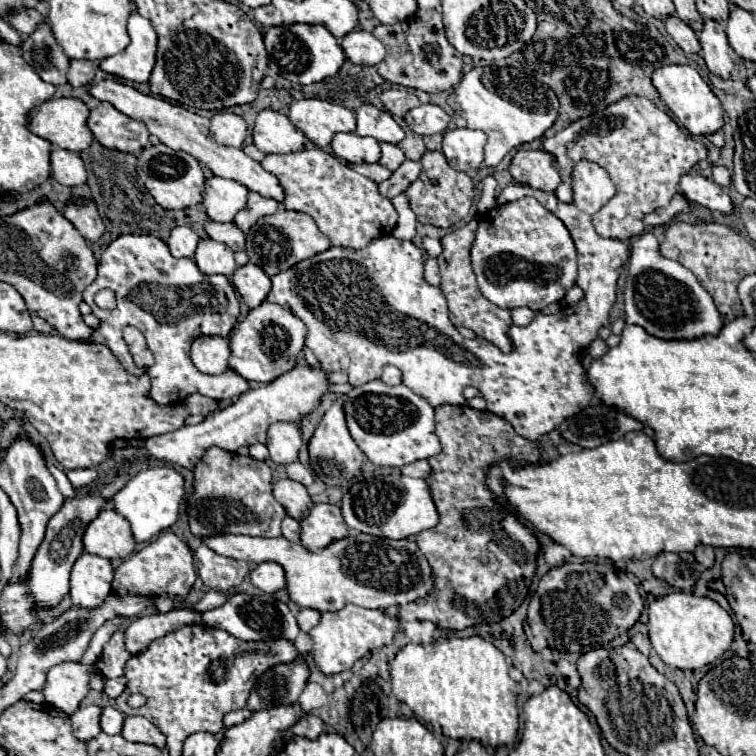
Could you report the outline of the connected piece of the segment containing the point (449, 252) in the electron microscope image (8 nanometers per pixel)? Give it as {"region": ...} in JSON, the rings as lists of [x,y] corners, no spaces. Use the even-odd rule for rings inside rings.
{"region":[[[472,218],[466,226],[462,226],[460,230],[454,230],[450,234],[446,234],[442,238],[442,254],[436,258],[438,266],[440,266],[440,276],[442,276],[442,292],[448,300],[448,312],[450,312],[450,322],[454,326],[466,326],[470,330],[476,332],[478,338],[490,340],[496,348],[500,348],[502,352],[512,352],[512,340],[508,338],[508,328],[512,326],[512,318],[510,318],[510,310],[498,308],[496,304],[492,304],[490,300],[486,300],[476,284],[476,276],[472,272],[472,264],[470,264],[470,248],[474,244],[474,236],[476,236],[476,228],[478,228],[478,218]]]}

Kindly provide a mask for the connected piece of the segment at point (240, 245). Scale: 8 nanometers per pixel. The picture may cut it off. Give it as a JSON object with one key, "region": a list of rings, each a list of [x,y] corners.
{"region":[[[208,222],[208,224],[206,224],[206,232],[208,232],[208,236],[210,236],[212,240],[230,246],[234,252],[244,250],[244,234],[242,234],[232,222],[228,222],[228,224]]]}

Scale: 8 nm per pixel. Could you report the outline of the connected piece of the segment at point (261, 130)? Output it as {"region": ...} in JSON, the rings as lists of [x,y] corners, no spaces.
{"region":[[[262,110],[254,124],[254,146],[264,154],[288,154],[304,148],[304,132],[300,132],[288,116],[276,110]]]}

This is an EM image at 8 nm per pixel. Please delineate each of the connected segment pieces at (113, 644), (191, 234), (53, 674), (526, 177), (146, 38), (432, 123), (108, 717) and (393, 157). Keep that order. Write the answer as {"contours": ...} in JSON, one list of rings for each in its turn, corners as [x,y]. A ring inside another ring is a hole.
{"contours":[[[[116,632],[104,646],[102,656],[96,660],[96,666],[106,678],[118,678],[124,674],[124,664],[130,656],[132,654],[124,648],[124,634]]],[[[176,226],[170,232],[170,238],[166,244],[174,258],[192,258],[196,252],[198,240],[200,240],[198,234],[190,226]]],[[[66,662],[50,668],[42,688],[46,702],[68,716],[74,714],[90,690],[88,682],[92,674],[96,674],[96,666],[82,662]]],[[[518,150],[510,164],[510,174],[518,184],[554,192],[560,184],[556,158],[544,150]]],[[[132,12],[128,18],[128,36],[130,44],[120,54],[104,58],[100,62],[100,68],[106,74],[130,82],[148,82],[156,62],[158,34],[152,28],[150,20],[144,20],[138,12]]],[[[420,104],[416,108],[412,108],[408,114],[406,114],[406,124],[408,128],[418,134],[418,136],[428,136],[428,134],[438,134],[438,132],[444,132],[448,122],[450,122],[450,116],[440,108],[440,106],[434,106],[434,104]]],[[[106,706],[100,714],[100,728],[106,734],[120,734],[124,724],[124,714],[112,706]]],[[[382,142],[382,144],[380,144],[380,150],[382,150],[382,156],[380,156],[378,162],[380,162],[384,168],[392,170],[392,172],[406,160],[404,154],[402,154],[402,150],[400,150],[398,146],[394,146],[394,144]]]]}

